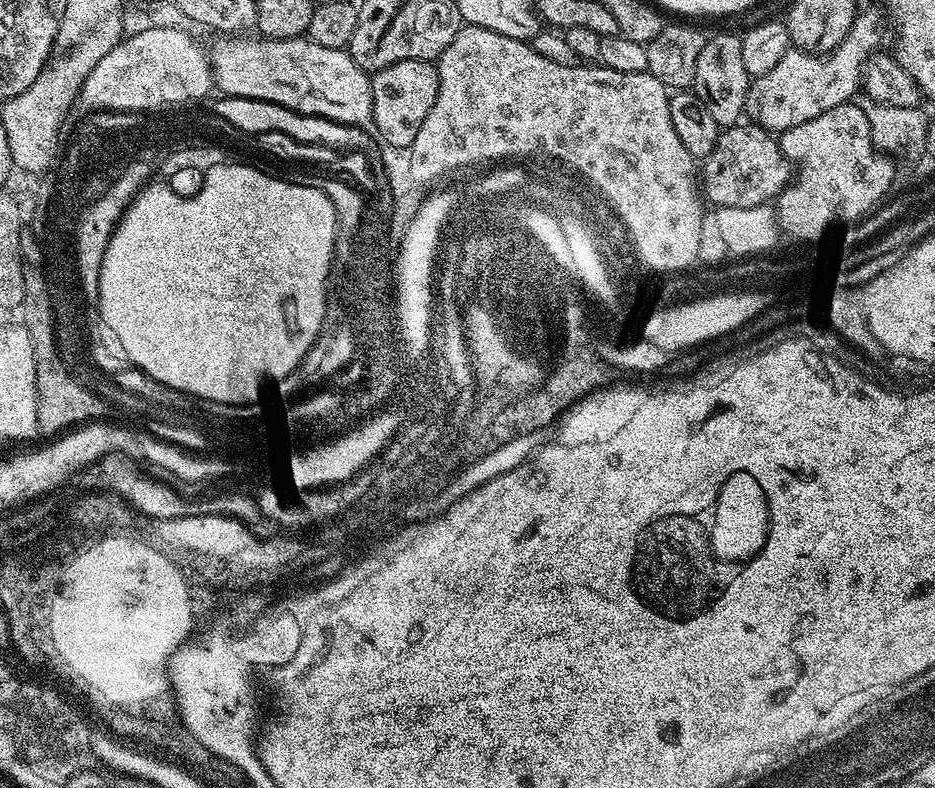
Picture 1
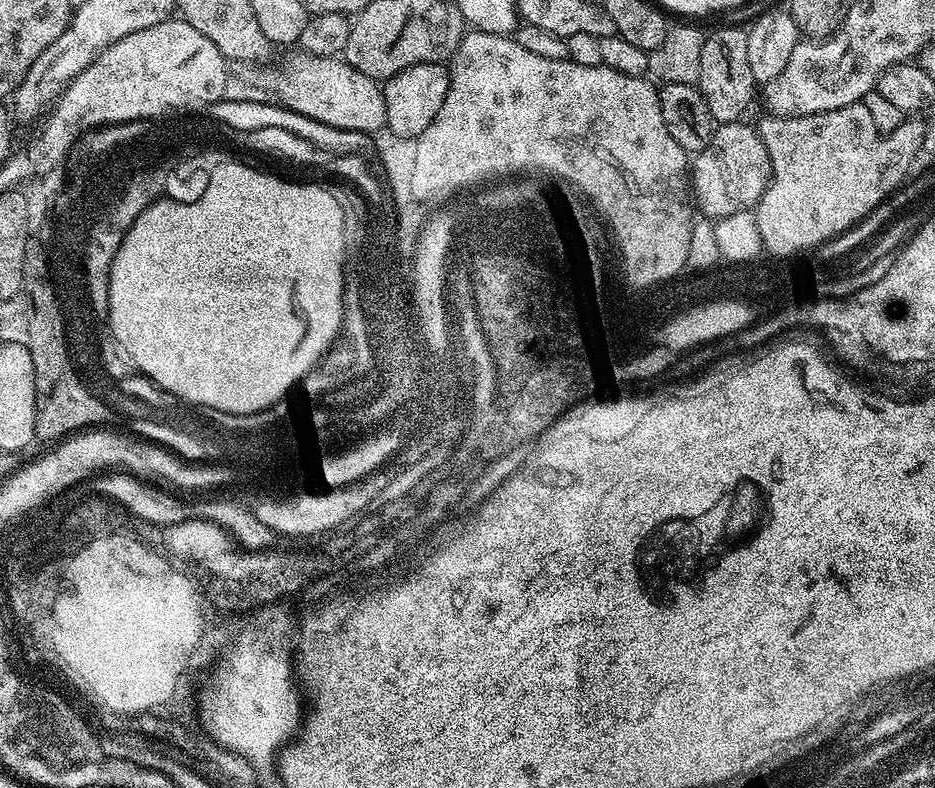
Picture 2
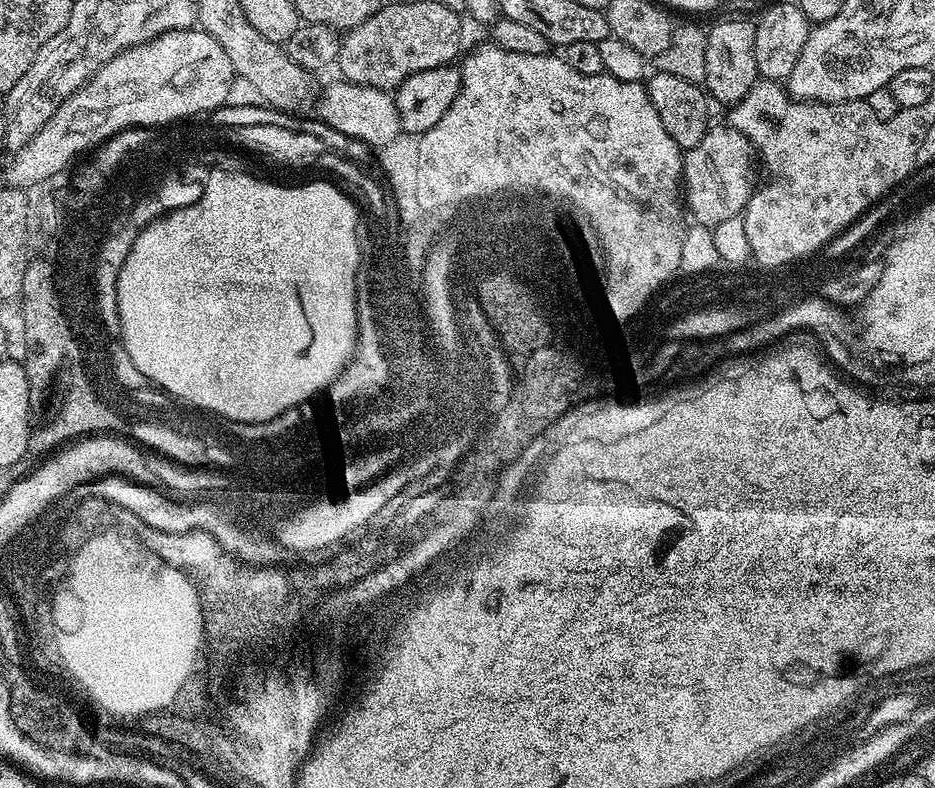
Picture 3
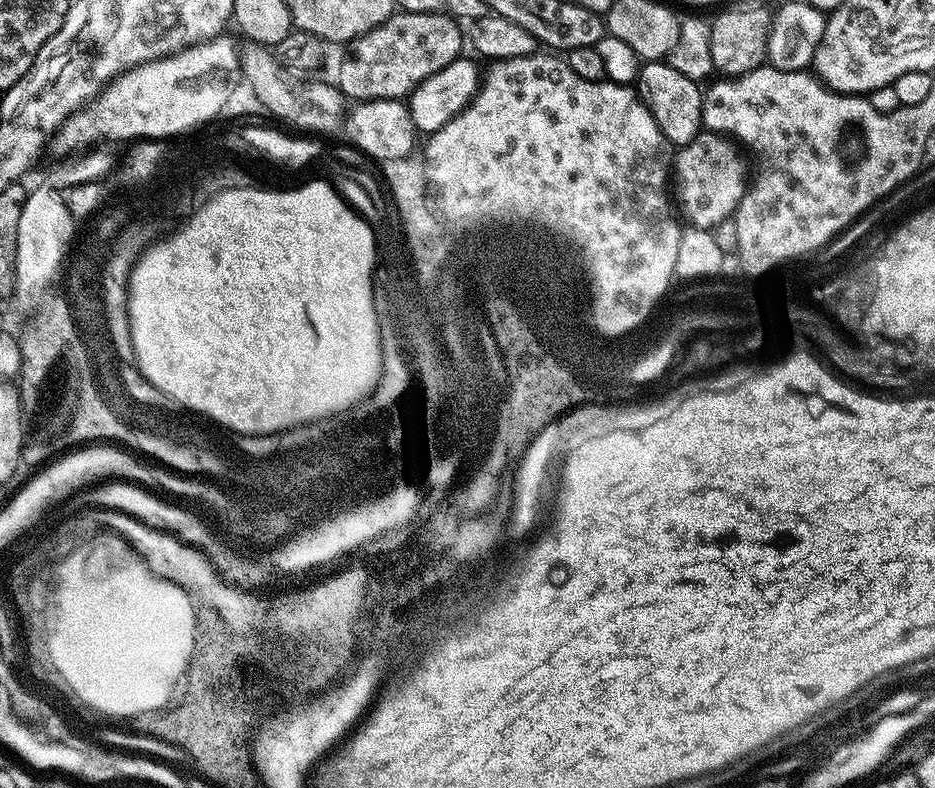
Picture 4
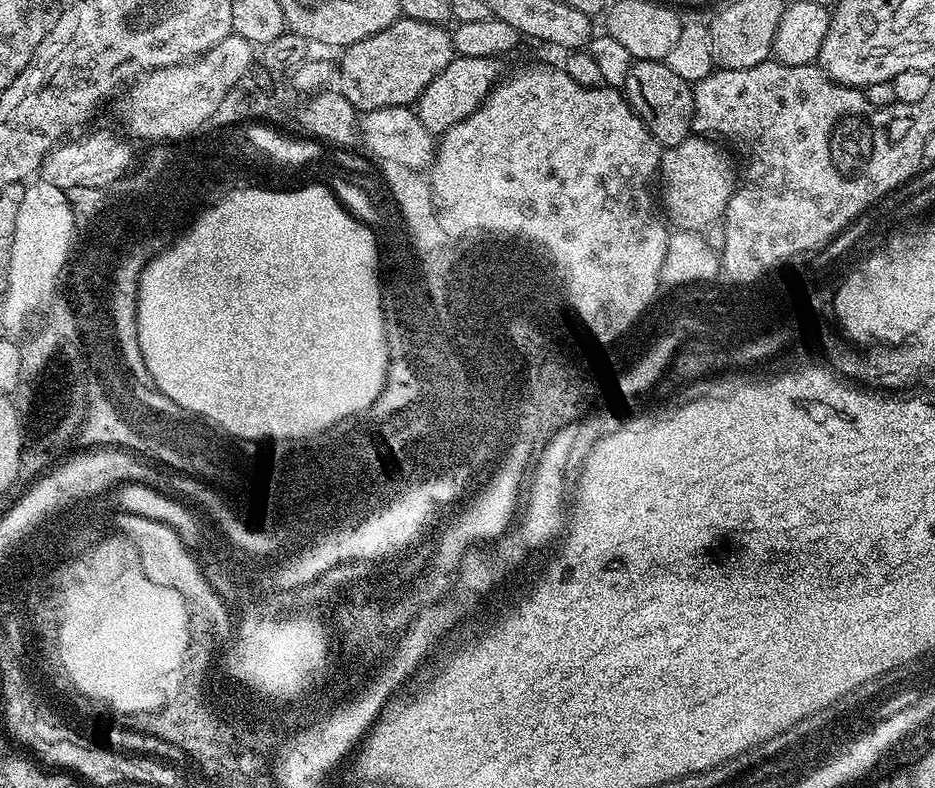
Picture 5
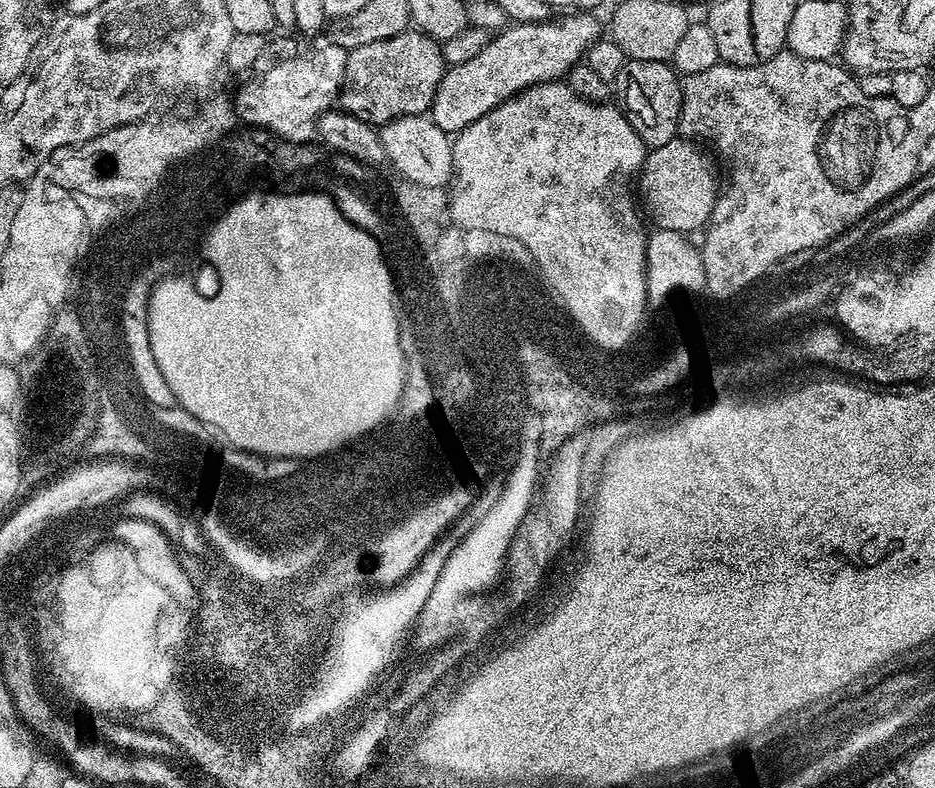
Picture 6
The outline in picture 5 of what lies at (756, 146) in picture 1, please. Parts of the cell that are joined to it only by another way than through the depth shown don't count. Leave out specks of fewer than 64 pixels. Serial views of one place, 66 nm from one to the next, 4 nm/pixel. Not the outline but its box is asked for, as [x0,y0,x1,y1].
[658,134,738,233]

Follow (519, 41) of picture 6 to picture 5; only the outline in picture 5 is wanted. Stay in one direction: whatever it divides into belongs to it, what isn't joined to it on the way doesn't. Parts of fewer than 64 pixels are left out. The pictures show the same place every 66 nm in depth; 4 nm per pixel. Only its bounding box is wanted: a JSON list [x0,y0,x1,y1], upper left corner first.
[414,56,501,134]

